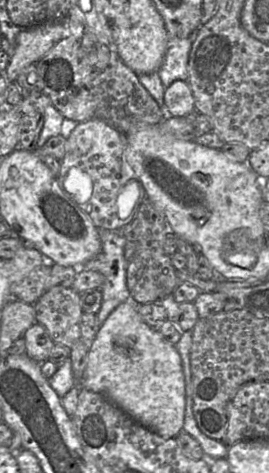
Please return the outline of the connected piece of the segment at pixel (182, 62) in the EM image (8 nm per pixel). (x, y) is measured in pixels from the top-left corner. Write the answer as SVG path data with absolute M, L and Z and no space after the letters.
M199 28L196 32L192 32L186 38L177 38L171 39L167 45L167 50L162 62L162 65L158 69L157 73L163 83L165 88L168 88L174 81L181 80L181 81L188 81L188 60L189 54L192 47L194 40L196 39L197 33Z

